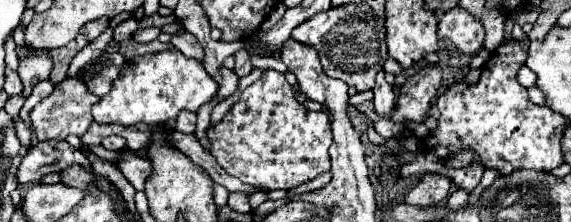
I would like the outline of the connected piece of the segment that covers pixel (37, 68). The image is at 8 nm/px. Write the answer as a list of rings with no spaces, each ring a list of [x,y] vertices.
[[[43,48],[39,50],[35,56],[27,56],[25,60],[19,60],[19,68],[17,74],[21,76],[25,90],[23,94],[29,96],[31,94],[31,86],[49,78],[49,72],[53,70],[53,60],[49,60],[49,50]]]

